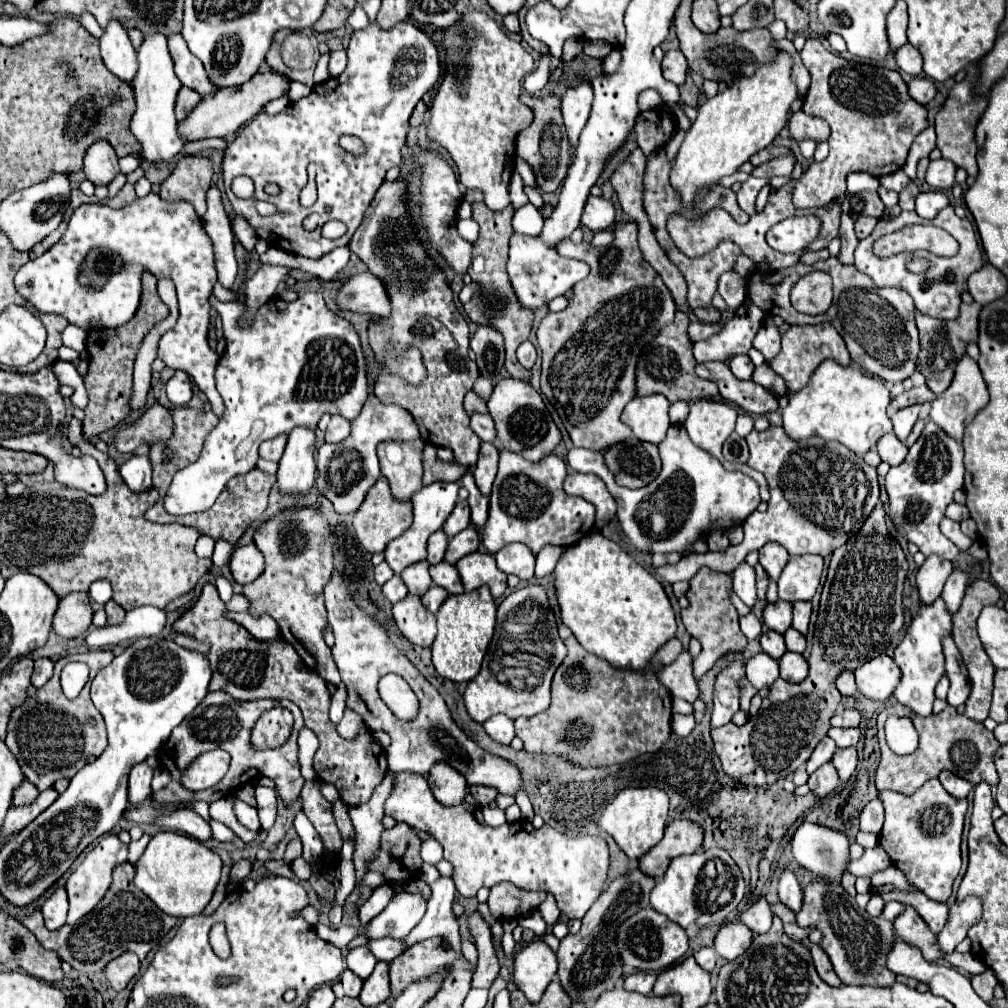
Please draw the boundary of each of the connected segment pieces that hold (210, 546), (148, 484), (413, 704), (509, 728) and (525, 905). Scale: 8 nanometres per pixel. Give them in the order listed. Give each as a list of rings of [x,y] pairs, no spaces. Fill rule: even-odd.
[[[200,536],[196,542],[198,558],[212,558],[212,552],[214,552],[214,540],[210,536]]]
[[[132,456],[120,466],[120,476],[132,492],[146,492],[152,488],[152,466],[148,456]]]
[[[386,674],[380,680],[380,696],[386,702],[386,706],[404,720],[412,720],[414,712],[418,712],[418,698],[414,696],[414,692],[410,690],[410,686],[406,684],[406,680],[402,680],[400,676],[394,674]]]
[[[492,716],[486,720],[484,730],[494,742],[500,742],[504,746],[508,746],[514,738],[514,722],[508,716]]]
[[[498,884],[490,890],[488,906],[498,920],[518,920],[520,916],[536,910],[546,898],[546,892],[526,892],[512,884]]]

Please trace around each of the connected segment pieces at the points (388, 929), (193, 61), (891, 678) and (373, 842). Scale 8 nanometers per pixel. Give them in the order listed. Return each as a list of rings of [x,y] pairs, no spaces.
[[[420,892],[414,894],[396,894],[392,896],[390,904],[370,920],[366,926],[366,934],[370,938],[404,938],[410,930],[422,920],[426,912],[426,900]]]
[[[182,34],[168,38],[168,50],[174,60],[174,72],[176,72],[178,80],[182,82],[182,86],[192,88],[194,92],[198,92],[202,96],[216,92],[216,88],[210,88],[210,80],[206,80],[202,62],[194,54],[190,54],[190,50],[186,48]]]
[[[886,654],[868,660],[854,674],[858,690],[872,700],[888,700],[900,682],[900,670]]]
[[[388,772],[384,782],[374,790],[372,798],[366,804],[350,808],[350,820],[356,830],[356,850],[354,850],[354,868],[356,868],[356,886],[360,888],[360,896],[356,906],[360,908],[374,892],[362,884],[364,874],[368,872],[368,864],[378,856],[380,836],[382,836],[382,818],[384,818],[384,800],[390,796],[390,788],[394,782],[394,774]]]

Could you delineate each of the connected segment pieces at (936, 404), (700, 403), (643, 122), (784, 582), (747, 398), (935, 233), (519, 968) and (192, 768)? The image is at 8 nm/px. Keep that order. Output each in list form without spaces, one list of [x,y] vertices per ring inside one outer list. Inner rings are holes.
[[[964,354],[956,364],[950,386],[940,396],[936,396],[936,400],[930,402],[930,420],[936,422],[944,432],[950,432],[950,436],[954,436],[956,440],[962,440],[966,424],[986,404],[988,404],[988,390],[986,390],[984,378],[980,374],[980,368],[978,368],[976,360],[972,360],[968,354]]]
[[[696,400],[690,404],[690,414],[684,420],[684,428],[696,446],[704,448],[724,466],[730,466],[734,470],[736,466],[728,464],[722,458],[722,444],[734,432],[736,418],[738,410],[726,402]]]
[[[650,110],[642,112],[636,120],[634,134],[638,140],[638,146],[646,156],[650,156],[654,150],[662,148],[676,132],[676,124],[672,122],[672,116],[668,110]]]
[[[814,554],[792,556],[778,578],[778,596],[786,602],[812,600],[820,584],[822,562],[822,556]]]
[[[704,362],[696,366],[696,374],[706,380],[714,380],[720,396],[750,414],[768,414],[778,408],[778,398],[754,384],[752,380],[738,380],[726,362]]]
[[[930,224],[906,226],[878,240],[878,256],[892,256],[894,252],[914,250],[928,250],[936,256],[954,256],[958,252],[958,242],[942,228],[934,228]]]
[[[536,938],[514,954],[512,976],[516,986],[524,992],[524,996],[530,1002],[538,1002],[546,986],[552,982],[556,968],[558,968],[556,954],[544,940]]]
[[[210,750],[200,754],[182,774],[182,786],[186,790],[198,792],[214,786],[226,774],[230,766],[230,754],[226,750]]]

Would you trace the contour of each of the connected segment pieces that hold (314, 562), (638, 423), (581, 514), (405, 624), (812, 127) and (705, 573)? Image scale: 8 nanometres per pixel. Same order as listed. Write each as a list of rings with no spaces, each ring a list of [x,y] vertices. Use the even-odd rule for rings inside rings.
[[[312,506],[306,508],[288,508],[280,510],[276,516],[266,520],[254,532],[254,544],[266,558],[264,572],[250,584],[244,586],[244,596],[248,598],[248,614],[268,614],[276,620],[280,638],[296,648],[310,668],[316,668],[328,684],[338,686],[340,676],[334,670],[334,658],[330,648],[324,644],[322,628],[326,626],[326,608],[322,588],[330,580],[332,572],[332,542],[330,542],[330,524],[328,520]]]
[[[650,394],[644,398],[634,398],[626,404],[622,412],[622,422],[632,428],[634,436],[642,442],[660,444],[670,428],[668,418],[670,402],[662,394]]]
[[[502,450],[498,476],[490,494],[490,516],[482,530],[486,550],[496,554],[500,546],[520,542],[538,556],[548,544],[568,548],[586,536],[594,526],[594,506],[578,496],[566,494],[562,488],[564,478],[566,464],[554,454],[544,456],[540,462],[530,462],[516,452]]]
[[[408,594],[404,600],[396,602],[394,620],[400,632],[416,646],[430,648],[436,638],[436,616],[424,608],[420,596]]]
[[[798,110],[790,118],[790,134],[798,142],[802,138],[814,138],[816,142],[820,142],[820,140],[828,140],[830,128],[828,128],[826,120],[814,118],[814,116],[806,114],[804,110]]]
[[[700,568],[698,574],[688,582],[686,598],[690,600],[688,608],[702,608],[702,626],[686,626],[686,632],[700,640],[702,652],[694,658],[694,676],[700,678],[706,674],[718,658],[730,654],[730,652],[744,652],[748,640],[740,630],[736,610],[730,602],[730,590],[732,590],[732,576],[726,572],[716,572],[710,568]]]

